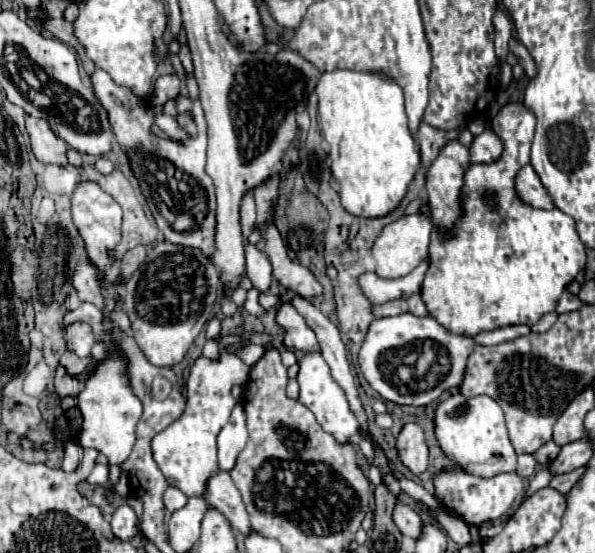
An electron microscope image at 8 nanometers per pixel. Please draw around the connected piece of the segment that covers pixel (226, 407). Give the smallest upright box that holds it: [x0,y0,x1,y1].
[151,334,251,496]

